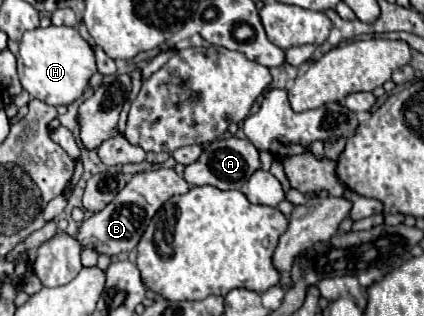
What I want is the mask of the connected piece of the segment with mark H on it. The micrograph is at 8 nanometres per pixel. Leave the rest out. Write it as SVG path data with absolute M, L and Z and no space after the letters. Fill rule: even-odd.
M48 26L24 32L16 58L22 88L32 98L38 98L50 106L68 106L78 100L86 90L90 76L96 72L94 50L80 36L80 32L70 26Z

